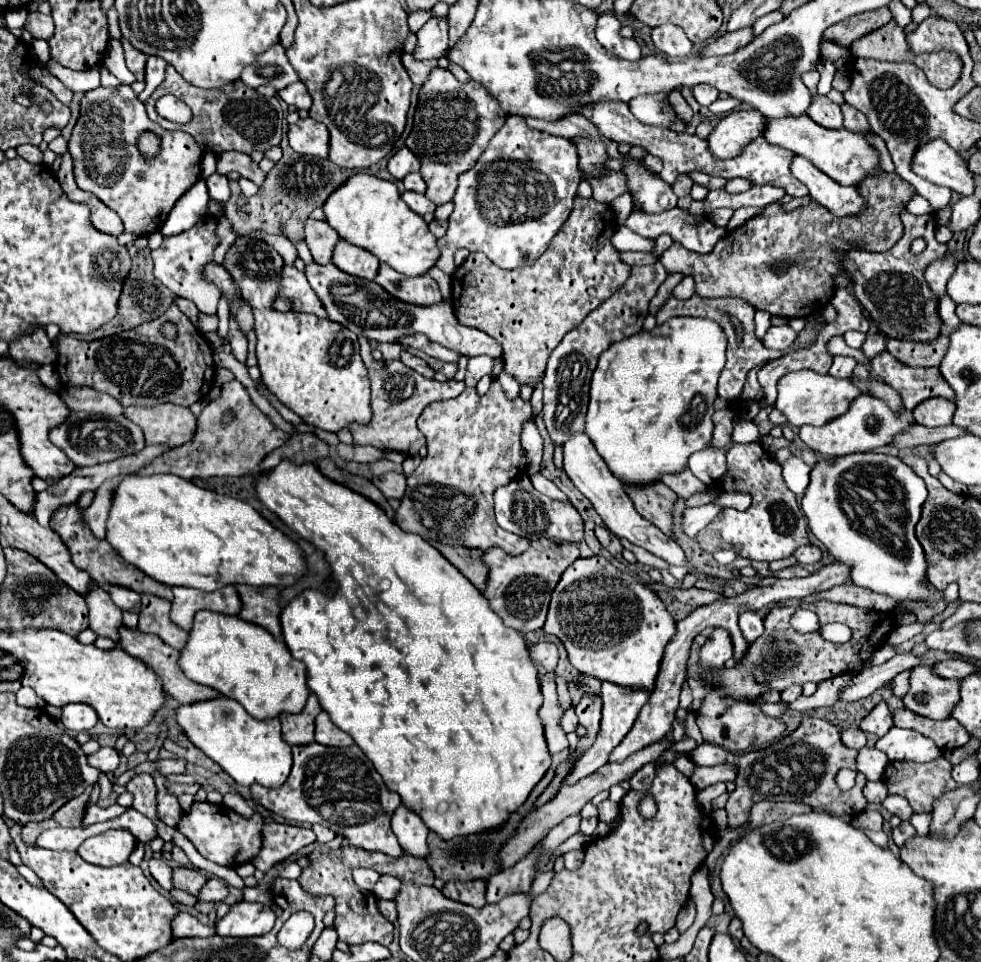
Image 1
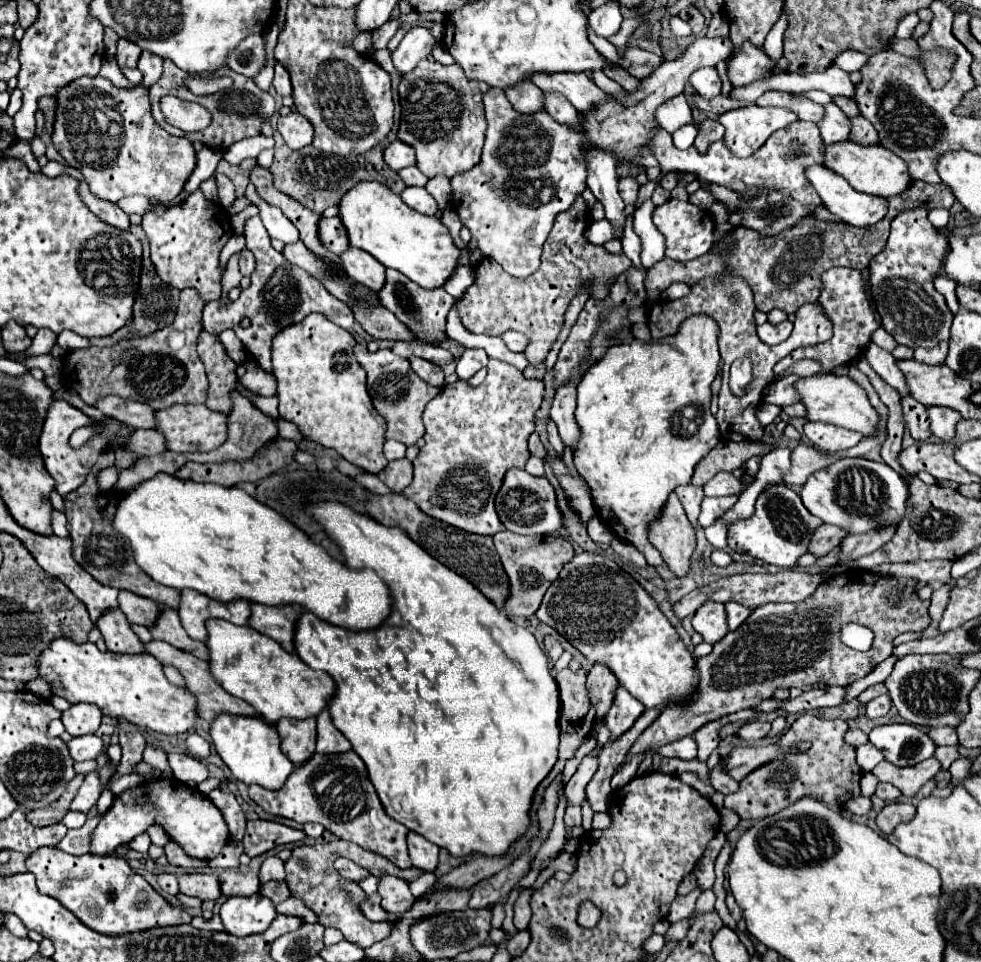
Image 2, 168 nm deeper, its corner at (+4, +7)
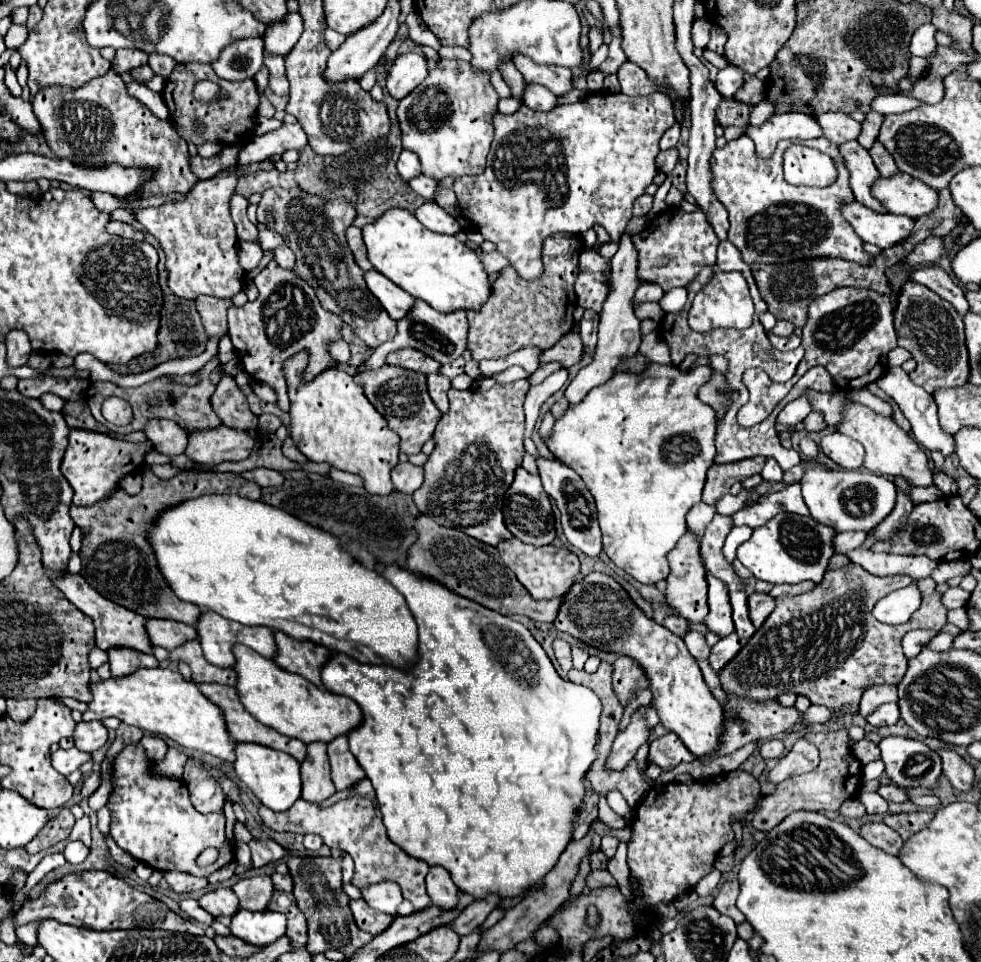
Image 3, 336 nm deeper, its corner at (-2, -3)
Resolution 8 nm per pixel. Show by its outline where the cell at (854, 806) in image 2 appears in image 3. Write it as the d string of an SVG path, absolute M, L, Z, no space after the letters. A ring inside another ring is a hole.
M850 798L850 800L846 800L842 804L840 814L844 818L864 818L866 816L866 808L864 808L864 804L858 798Z

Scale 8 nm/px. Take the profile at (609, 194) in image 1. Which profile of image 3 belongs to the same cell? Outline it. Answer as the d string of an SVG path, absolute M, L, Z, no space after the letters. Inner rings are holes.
M648 194L638 196L638 200L634 202L634 214L636 216L646 216L650 212L650 208L652 208L652 196L648 196Z

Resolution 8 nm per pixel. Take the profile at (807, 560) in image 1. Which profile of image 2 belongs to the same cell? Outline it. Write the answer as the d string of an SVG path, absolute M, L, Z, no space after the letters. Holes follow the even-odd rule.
M822 524L820 528L816 528L816 532L812 534L810 540L810 552L816 554L818 558L826 556L832 548L840 546L840 542L844 540L848 532L840 526L832 526L832 524Z

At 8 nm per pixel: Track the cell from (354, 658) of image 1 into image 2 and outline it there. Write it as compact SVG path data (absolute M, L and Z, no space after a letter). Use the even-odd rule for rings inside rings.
M320 502L320 506L308 506L308 512L324 526L324 530L330 534L330 538L332 538L334 542L338 542L338 546L342 548L342 552L344 552L344 556L346 556L346 566L350 566L350 568L354 568L354 570L358 570L358 568L368 568L368 566L370 566L370 568L388 584L388 588L390 588L390 592L392 592L392 598L394 598L392 614L388 616L388 620L386 620L380 628L368 630L368 632L356 632L356 634L352 634L350 630L344 630L344 628L338 628L338 626L328 626L326 622L320 622L320 618L316 618L314 614L308 614L308 612L302 614L302 618L300 618L300 630L296 630L296 652L298 652L298 656L300 656L310 668L328 672L328 674L332 676L332 680L336 682L336 694L334 694L334 700L332 700L330 706L328 706L334 724L336 724L338 730L348 738L348 742L352 744L354 752L364 760L364 764L366 764L366 768L368 768L368 776L370 776L370 780L372 780L372 784L374 784L374 788L376 788L376 792L378 792L378 796L380 796L380 802L384 804L384 810L386 810L386 814L388 814L390 818L394 818L396 822L404 824L408 830L412 830L412 832L416 832L416 834L420 834L420 836L424 836L426 840L430 840L430 842L436 844L438 848L446 848L450 856L456 856L456 858L458 858L458 856L468 856L468 854L504 856L504 854L508 852L508 848L510 848L510 846L528 830L528 826L530 826L530 816L528 816L528 812L530 812L530 806L532 806L534 792L536 792L538 784L548 776L548 772L554 768L554 764L556 764L556 760L558 760L558 746L560 746L560 706L562 706L562 702L560 702L558 684L556 684L554 676L550 674L548 656L544 654L544 650L540 648L540 644L538 644L538 640L534 638L532 632L528 632L526 628L514 624L514 622L512 622L506 614L502 614L492 602L488 602L488 598L484 598L484 594L480 594L480 590L476 590L468 580L456 576L452 570L448 570L446 566L442 566L440 562L436 562L436 558L432 558L430 554L424 554L424 550L420 550L420 546L416 546L414 542L408 542L408 536L406 536L402 530L392 530L392 528L380 526L376 520L372 520L372 518L368 518L368 516L352 514L352 510L348 510L348 506L336 506L336 502Z

